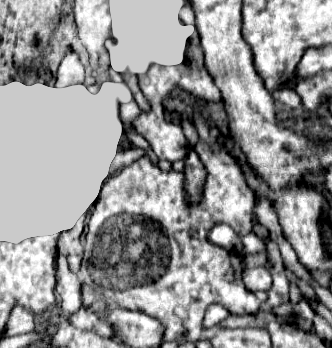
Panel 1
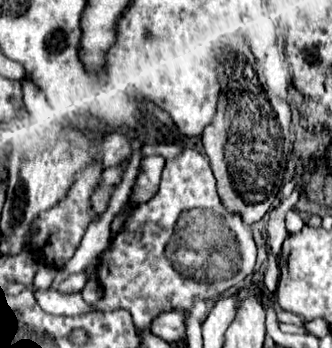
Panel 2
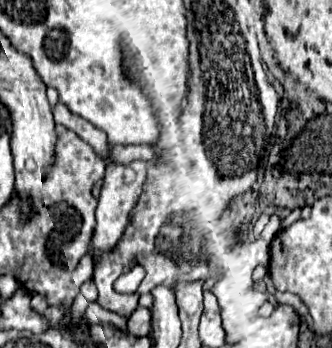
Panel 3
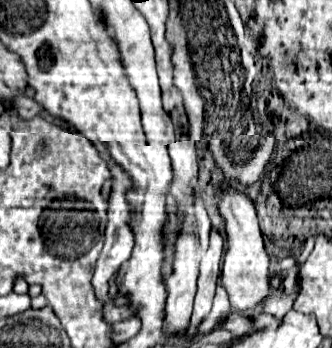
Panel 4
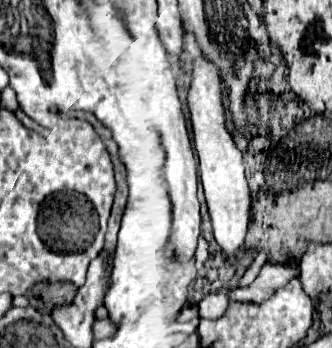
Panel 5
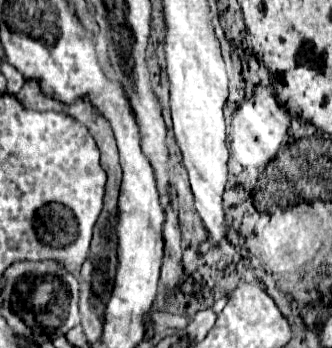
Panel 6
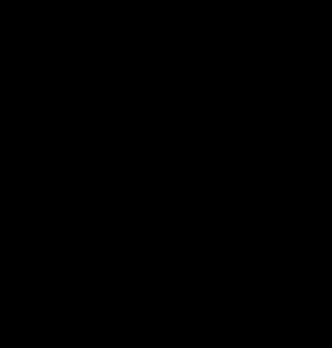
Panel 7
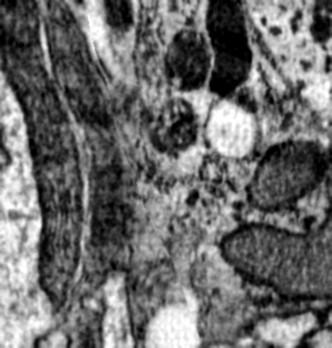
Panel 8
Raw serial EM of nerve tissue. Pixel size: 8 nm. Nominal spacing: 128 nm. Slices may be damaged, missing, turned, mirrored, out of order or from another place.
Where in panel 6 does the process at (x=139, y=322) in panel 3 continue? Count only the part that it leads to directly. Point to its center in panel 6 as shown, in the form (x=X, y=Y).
(x=76, y=336)

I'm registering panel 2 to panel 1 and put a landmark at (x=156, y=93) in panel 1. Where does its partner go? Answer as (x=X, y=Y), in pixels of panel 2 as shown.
(x=182, y=89)

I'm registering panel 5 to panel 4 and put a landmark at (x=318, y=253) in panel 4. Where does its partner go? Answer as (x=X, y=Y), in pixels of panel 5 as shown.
(x=314, y=236)

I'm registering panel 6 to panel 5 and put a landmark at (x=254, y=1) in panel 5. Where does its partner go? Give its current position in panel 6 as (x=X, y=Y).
(x=248, y=18)

